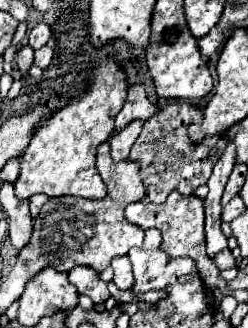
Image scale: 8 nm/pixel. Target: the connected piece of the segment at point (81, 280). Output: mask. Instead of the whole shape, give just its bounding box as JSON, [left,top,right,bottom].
[68,267,110,303]

